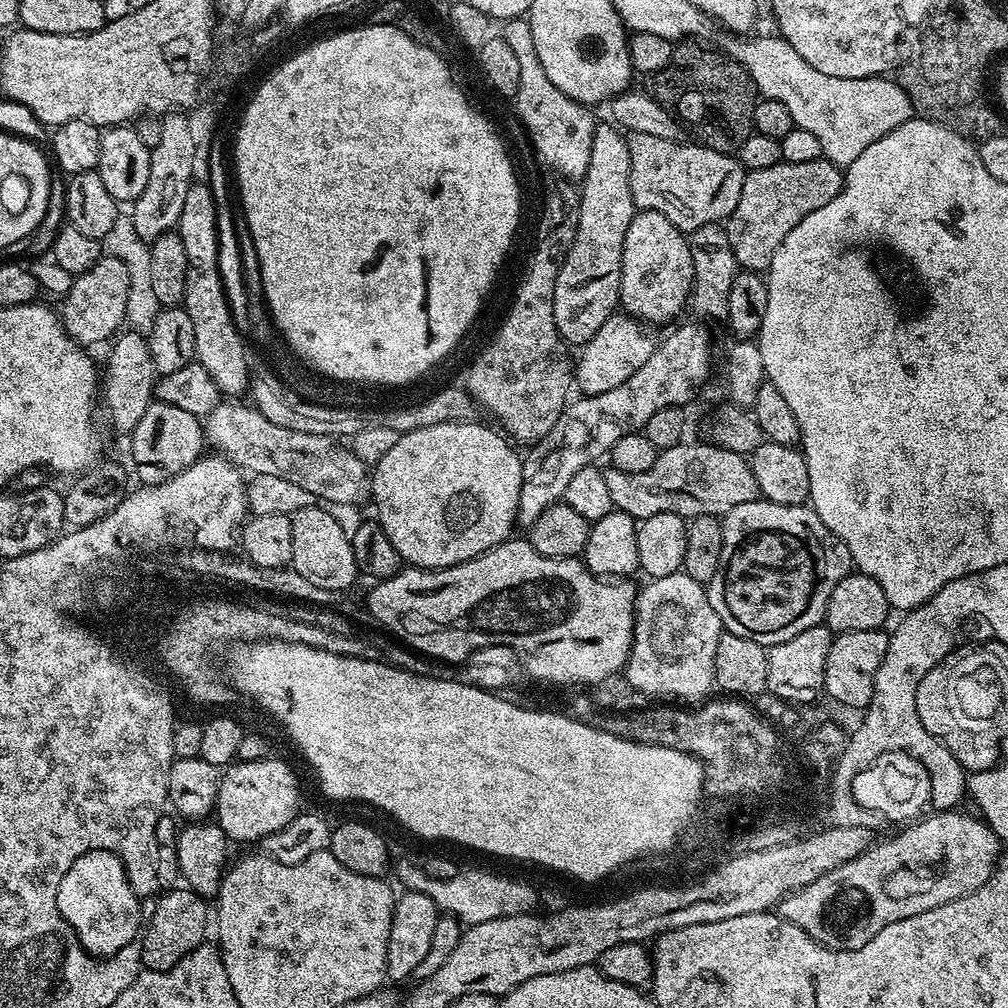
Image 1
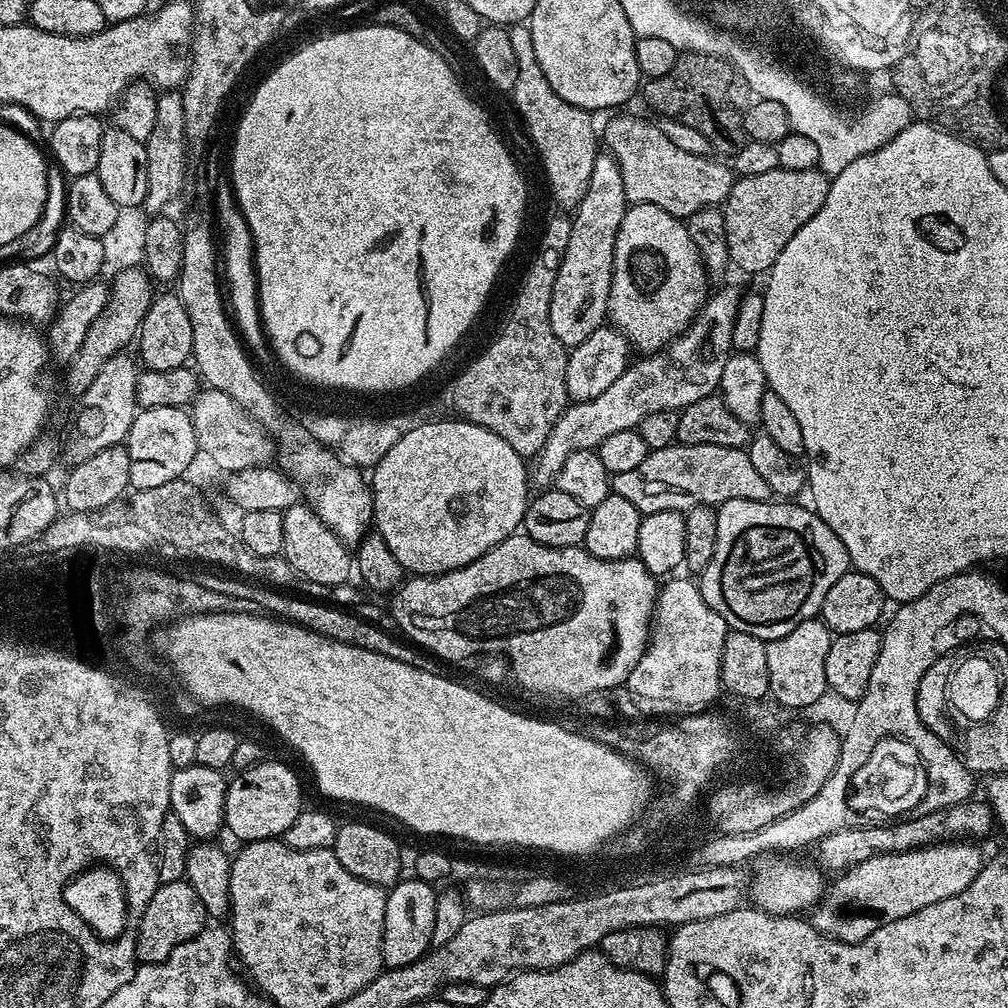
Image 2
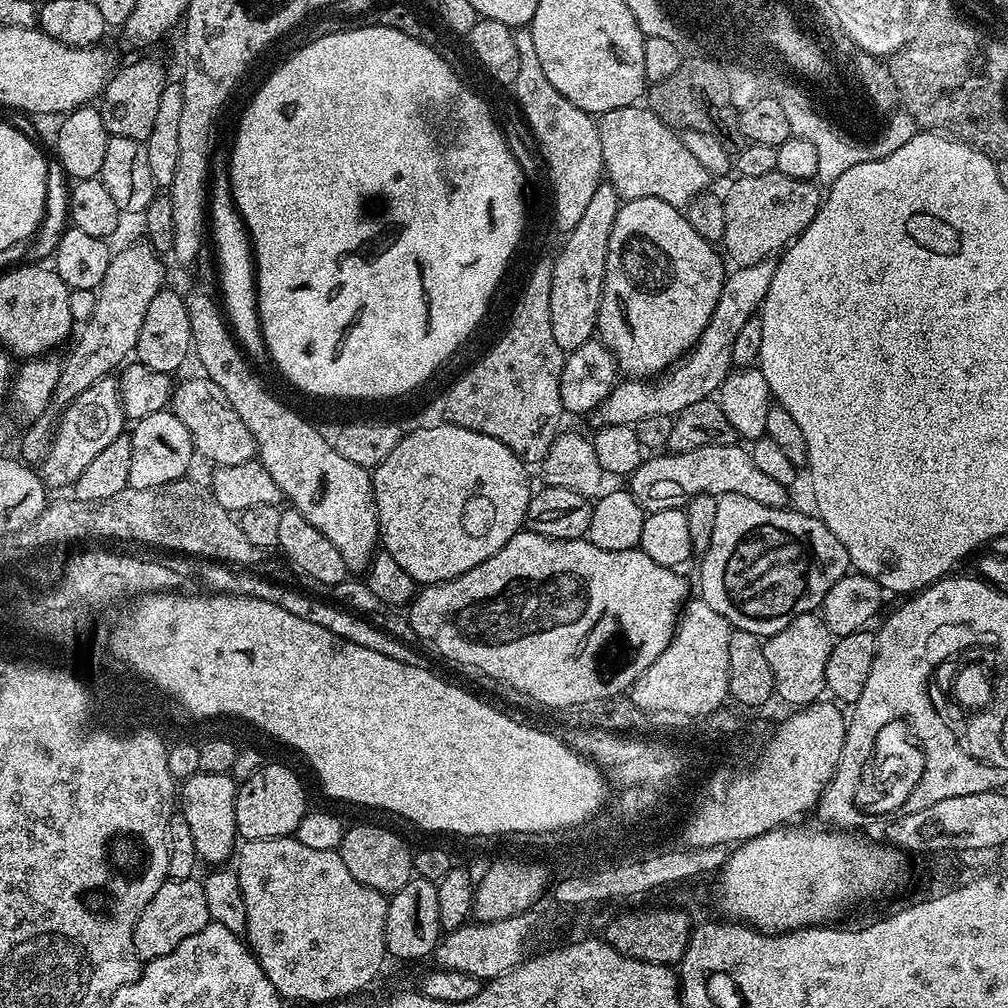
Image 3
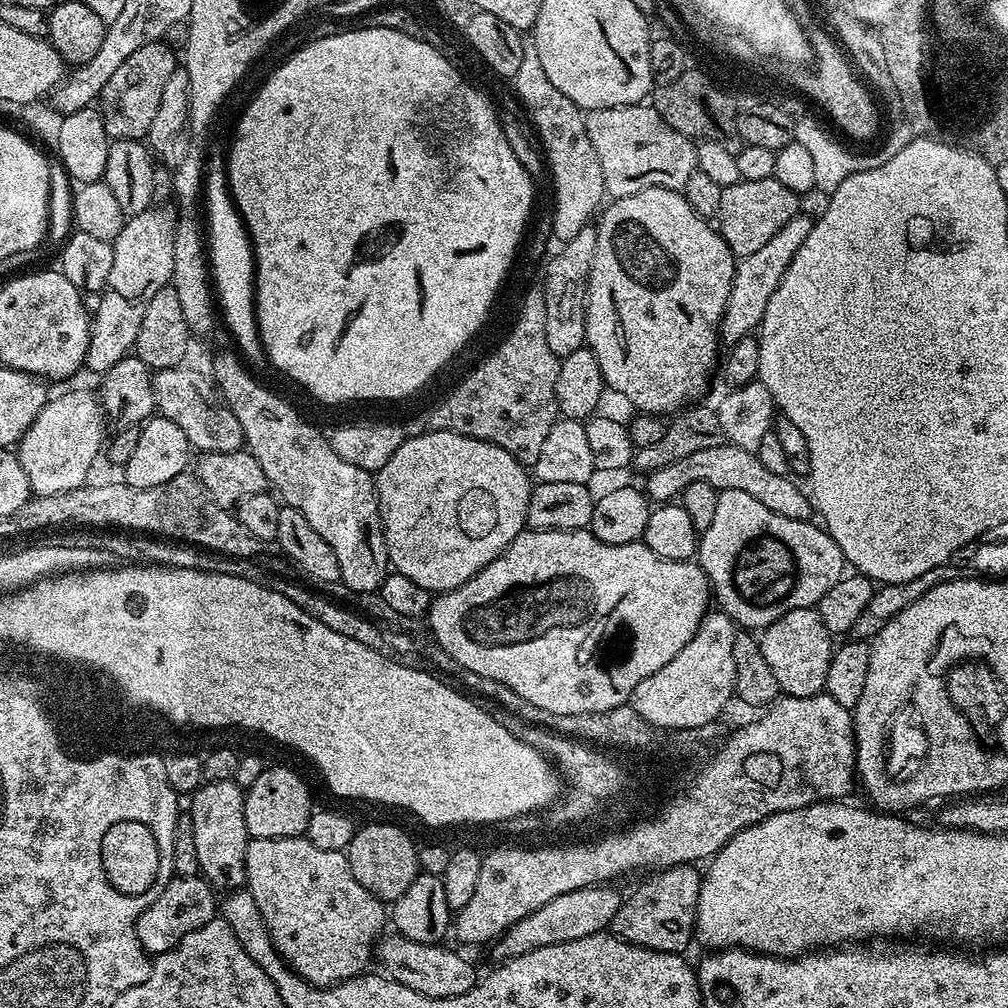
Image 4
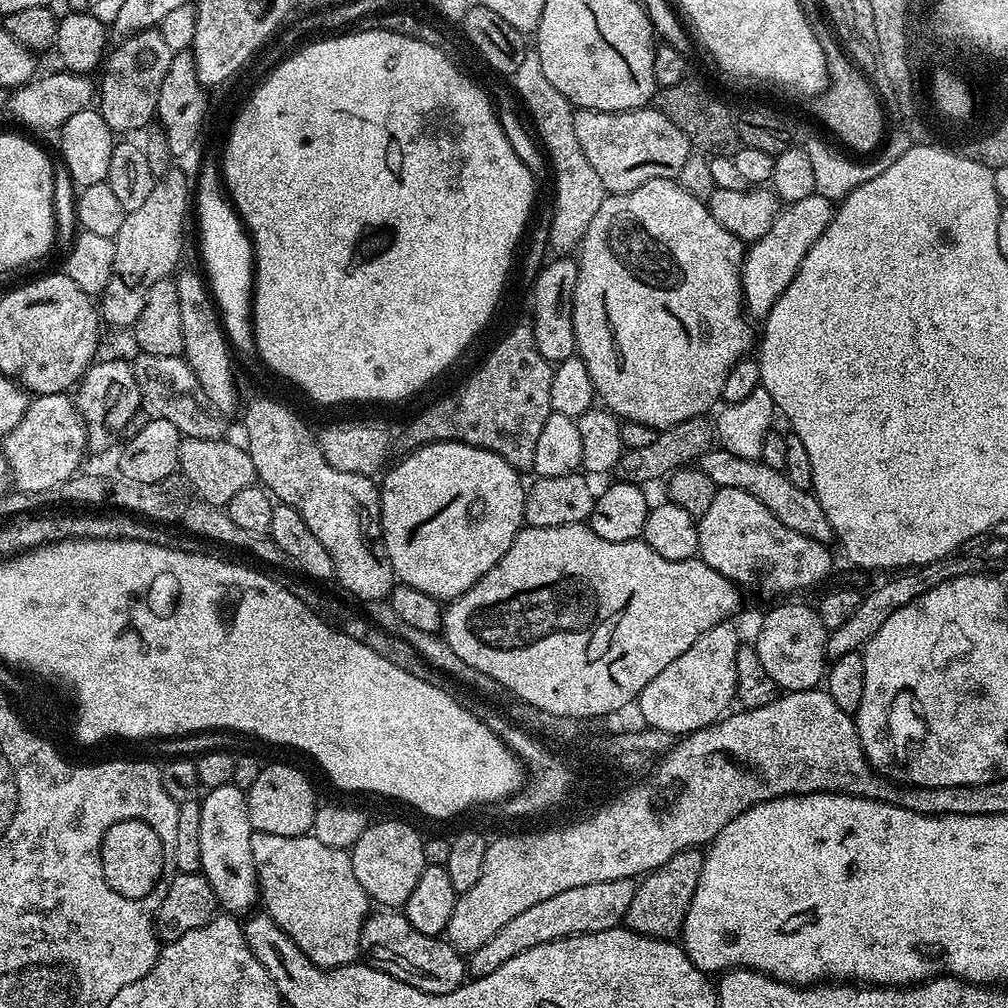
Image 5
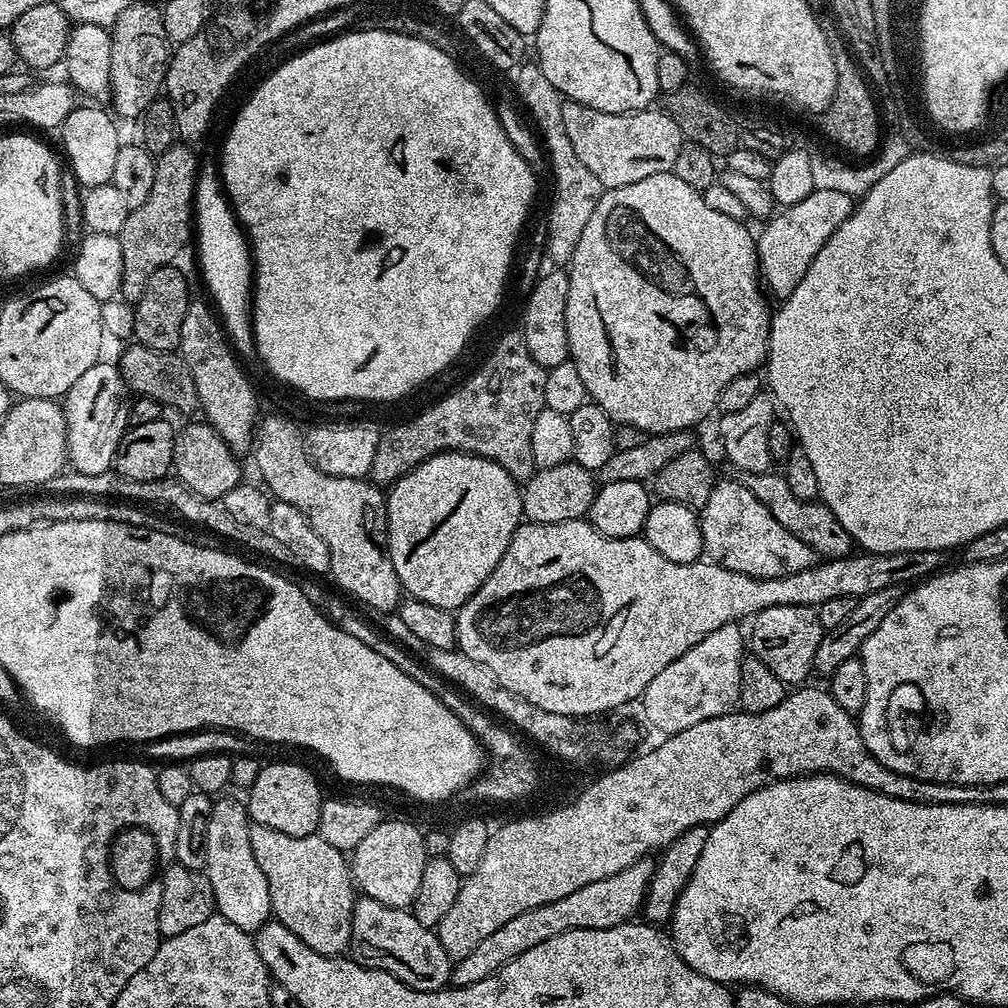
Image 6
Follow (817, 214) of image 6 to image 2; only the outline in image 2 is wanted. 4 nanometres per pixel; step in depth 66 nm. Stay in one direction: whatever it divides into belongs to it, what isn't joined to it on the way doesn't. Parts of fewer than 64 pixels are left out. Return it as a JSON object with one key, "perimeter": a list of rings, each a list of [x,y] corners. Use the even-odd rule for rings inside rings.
{"perimeter":[[[720,288],[711,293],[700,312],[685,332],[680,333],[667,348],[629,363],[627,370],[598,397],[575,401],[565,408],[550,432],[546,443],[530,466],[531,483],[538,488],[549,487],[560,472],[566,458],[580,449],[597,449],[610,435],[621,430],[639,429],[642,418],[655,412],[674,412],[713,395],[720,387],[726,358],[732,355],[734,318],[738,318],[741,289]]]}

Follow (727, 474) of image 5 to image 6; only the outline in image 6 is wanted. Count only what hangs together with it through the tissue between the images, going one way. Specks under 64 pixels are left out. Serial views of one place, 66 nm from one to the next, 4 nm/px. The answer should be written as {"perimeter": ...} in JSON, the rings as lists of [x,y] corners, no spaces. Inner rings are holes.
{"perimeter":[[[769,470],[753,476],[745,475],[742,482],[748,487],[750,494],[754,494],[754,498],[758,498],[758,502],[762,502],[762,506],[766,506],[766,510],[770,510],[770,514],[774,514],[774,518],[778,518],[778,522],[782,522],[782,526],[786,526],[786,530],[794,534],[794,538],[806,542],[806,546],[810,546],[817,557],[837,560],[853,551],[850,534],[842,530],[842,522],[834,518],[832,511],[823,502],[795,497],[786,478],[779,471]]]}

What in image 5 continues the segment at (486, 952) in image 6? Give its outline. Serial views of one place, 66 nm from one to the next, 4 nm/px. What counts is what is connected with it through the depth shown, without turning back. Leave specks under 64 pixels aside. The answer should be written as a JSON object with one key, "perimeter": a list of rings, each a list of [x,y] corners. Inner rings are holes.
{"perimeter":[[[607,880],[574,886],[574,890],[562,890],[562,894],[554,894],[554,898],[546,898],[530,906],[530,910],[522,910],[522,914],[510,918],[510,922],[506,922],[506,926],[502,926],[502,930],[490,938],[490,942],[485,942],[483,946],[478,946],[478,950],[470,953],[466,960],[467,975],[475,978],[494,974],[502,962],[510,962],[510,958],[542,942],[619,928],[624,924],[626,910],[630,910],[630,898],[634,898],[635,893],[636,884],[632,880]]]}

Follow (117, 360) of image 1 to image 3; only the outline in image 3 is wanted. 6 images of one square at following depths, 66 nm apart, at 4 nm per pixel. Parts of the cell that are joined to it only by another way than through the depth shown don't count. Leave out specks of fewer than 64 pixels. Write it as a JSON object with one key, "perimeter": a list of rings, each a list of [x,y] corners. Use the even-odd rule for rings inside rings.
{"perimeter":[[[111,375],[104,376],[90,390],[82,390],[78,398],[59,413],[56,433],[42,465],[45,485],[66,489],[72,486],[86,466],[125,431],[126,417],[118,384]]]}

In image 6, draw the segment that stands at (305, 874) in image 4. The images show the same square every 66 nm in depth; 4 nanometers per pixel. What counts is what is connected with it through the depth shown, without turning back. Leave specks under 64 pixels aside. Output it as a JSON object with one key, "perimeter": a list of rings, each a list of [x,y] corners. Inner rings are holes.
{"perimeter":[[[252,824],[248,833],[250,850],[254,850],[254,858],[258,858],[258,866],[262,866],[262,874],[266,874],[270,886],[272,916],[318,954],[347,953],[352,942],[352,911],[358,892],[345,853],[330,846],[319,834],[291,836],[261,824]]]}

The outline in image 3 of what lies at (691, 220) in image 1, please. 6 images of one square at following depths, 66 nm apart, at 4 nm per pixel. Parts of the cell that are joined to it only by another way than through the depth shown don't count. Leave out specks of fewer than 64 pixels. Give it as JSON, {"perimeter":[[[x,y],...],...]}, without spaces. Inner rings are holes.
{"perimeter":[[[647,106],[619,108],[603,113],[598,120],[602,140],[602,162],[607,183],[614,186],[621,201],[634,198],[662,198],[683,209],[699,192],[709,187],[708,171],[682,146],[677,129],[671,128]]]}

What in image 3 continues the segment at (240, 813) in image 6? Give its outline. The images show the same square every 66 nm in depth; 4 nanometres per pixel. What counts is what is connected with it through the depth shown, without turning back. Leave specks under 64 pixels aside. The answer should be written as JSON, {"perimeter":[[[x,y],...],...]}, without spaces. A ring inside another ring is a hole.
{"perimeter":[[[196,772],[186,778],[178,788],[178,810],[186,818],[190,826],[190,835],[194,837],[194,850],[201,861],[208,866],[220,866],[231,861],[234,849],[238,844],[236,819],[234,818],[234,802],[236,801],[237,781],[227,772],[210,774]]]}

